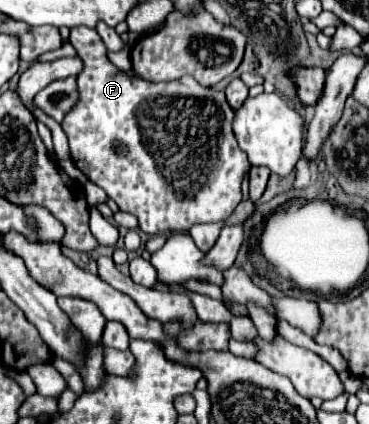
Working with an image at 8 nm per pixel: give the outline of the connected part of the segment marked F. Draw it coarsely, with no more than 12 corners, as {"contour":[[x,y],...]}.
{"contour":[[94,28],[72,162],[146,234],[224,222],[250,170],[224,92],[118,70]]}

